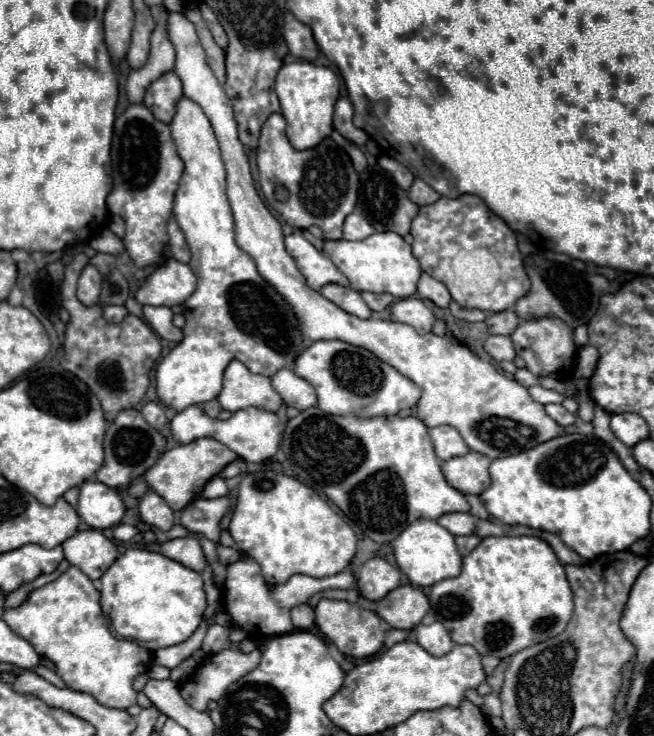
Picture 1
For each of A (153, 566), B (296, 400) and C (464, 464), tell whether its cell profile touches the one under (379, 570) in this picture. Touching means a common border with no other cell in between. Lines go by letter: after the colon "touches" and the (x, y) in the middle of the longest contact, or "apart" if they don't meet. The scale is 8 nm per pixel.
A: apart
B: apart
C: apart

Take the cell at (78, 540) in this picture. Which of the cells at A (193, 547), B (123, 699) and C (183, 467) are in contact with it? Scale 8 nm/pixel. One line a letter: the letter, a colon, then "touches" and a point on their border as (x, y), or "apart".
A: apart
B: touches (84, 572)
C: apart

